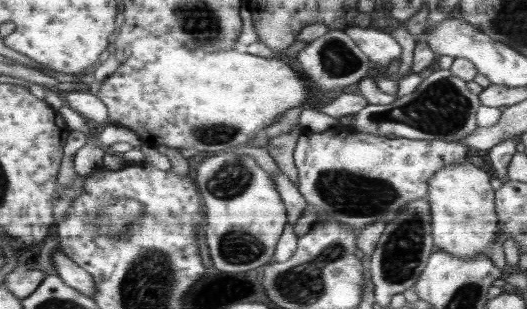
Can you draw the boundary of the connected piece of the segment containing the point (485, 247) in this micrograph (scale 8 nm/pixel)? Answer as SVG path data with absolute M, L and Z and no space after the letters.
M467 161L439 169L431 176L426 201L431 211L432 238L436 249L459 258L471 258L490 250L497 232L495 191L491 188L491 176L483 168Z

